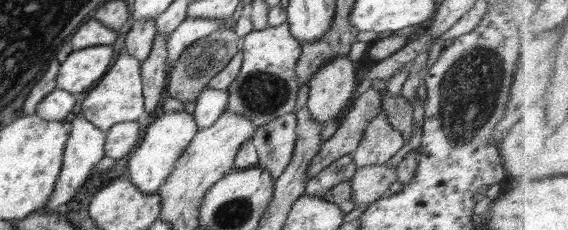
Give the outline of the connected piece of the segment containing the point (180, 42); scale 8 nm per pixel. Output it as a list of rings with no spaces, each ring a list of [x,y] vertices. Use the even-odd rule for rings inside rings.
[[[187,17],[169,36],[167,41],[167,52],[169,68],[181,56],[181,53],[197,40],[209,36],[219,27],[226,25],[223,19],[208,19]]]

